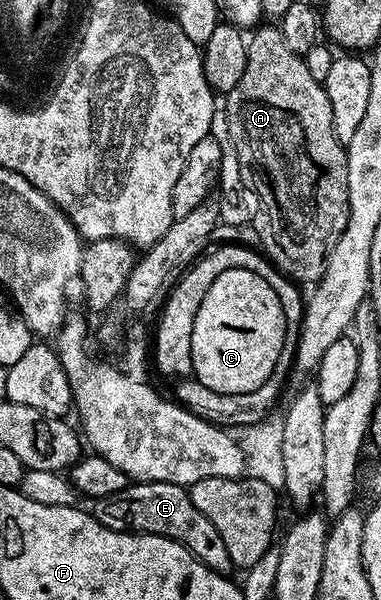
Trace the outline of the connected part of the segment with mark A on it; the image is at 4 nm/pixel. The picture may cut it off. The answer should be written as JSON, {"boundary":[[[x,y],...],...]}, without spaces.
{"boundary":[[[258,25],[252,31],[253,38],[251,34],[247,42],[247,68],[243,68],[243,77],[229,90],[223,105],[241,170],[245,176],[253,174],[252,189],[265,197],[269,209],[273,238],[266,240],[264,253],[294,283],[313,284],[324,274],[331,248],[343,236],[343,228],[347,228],[347,156],[345,146],[333,131],[331,100],[327,100],[324,85],[311,76],[304,57],[287,48],[280,29],[265,25]]]}

